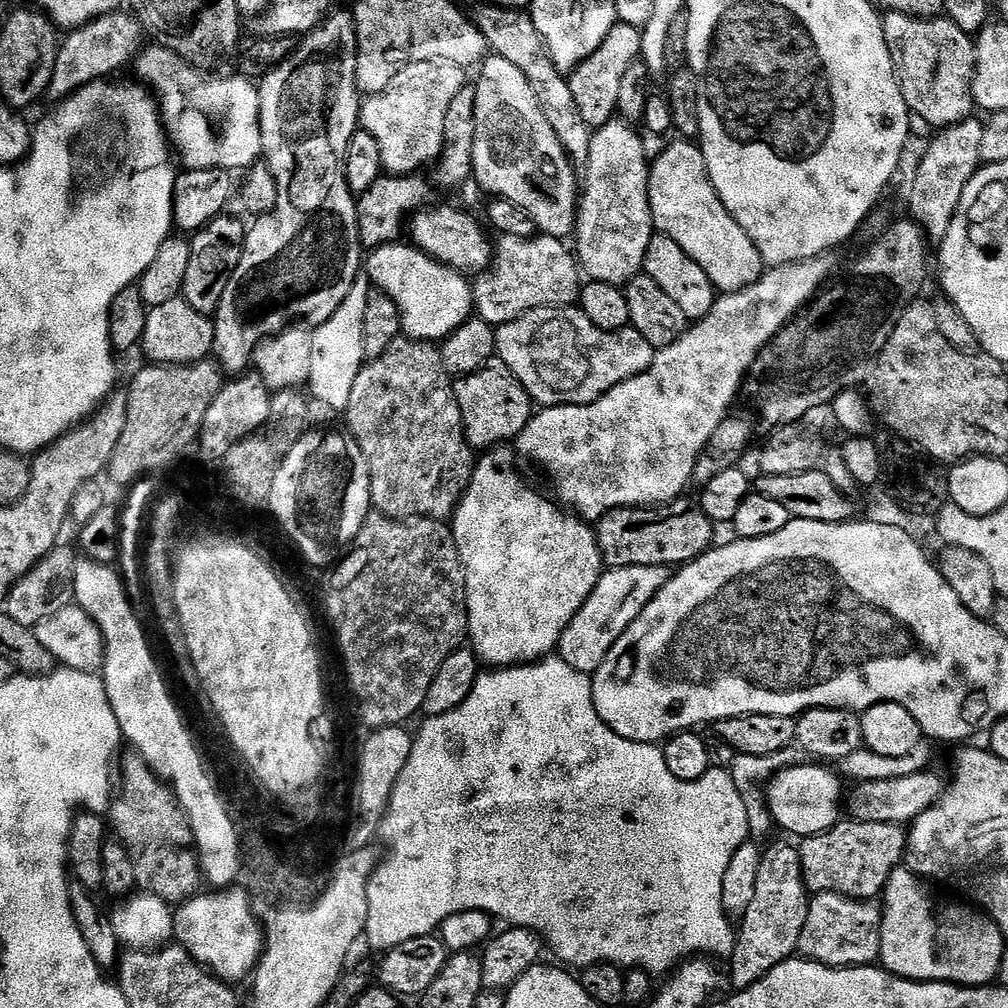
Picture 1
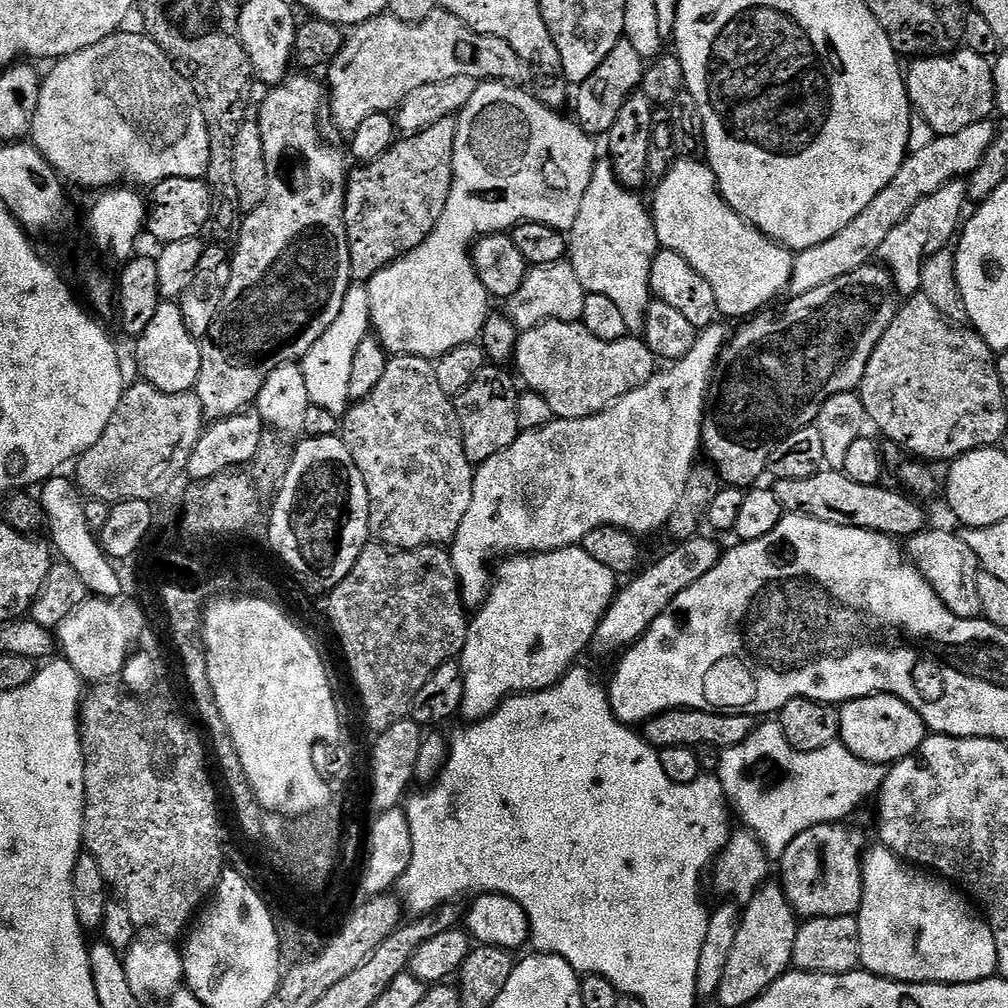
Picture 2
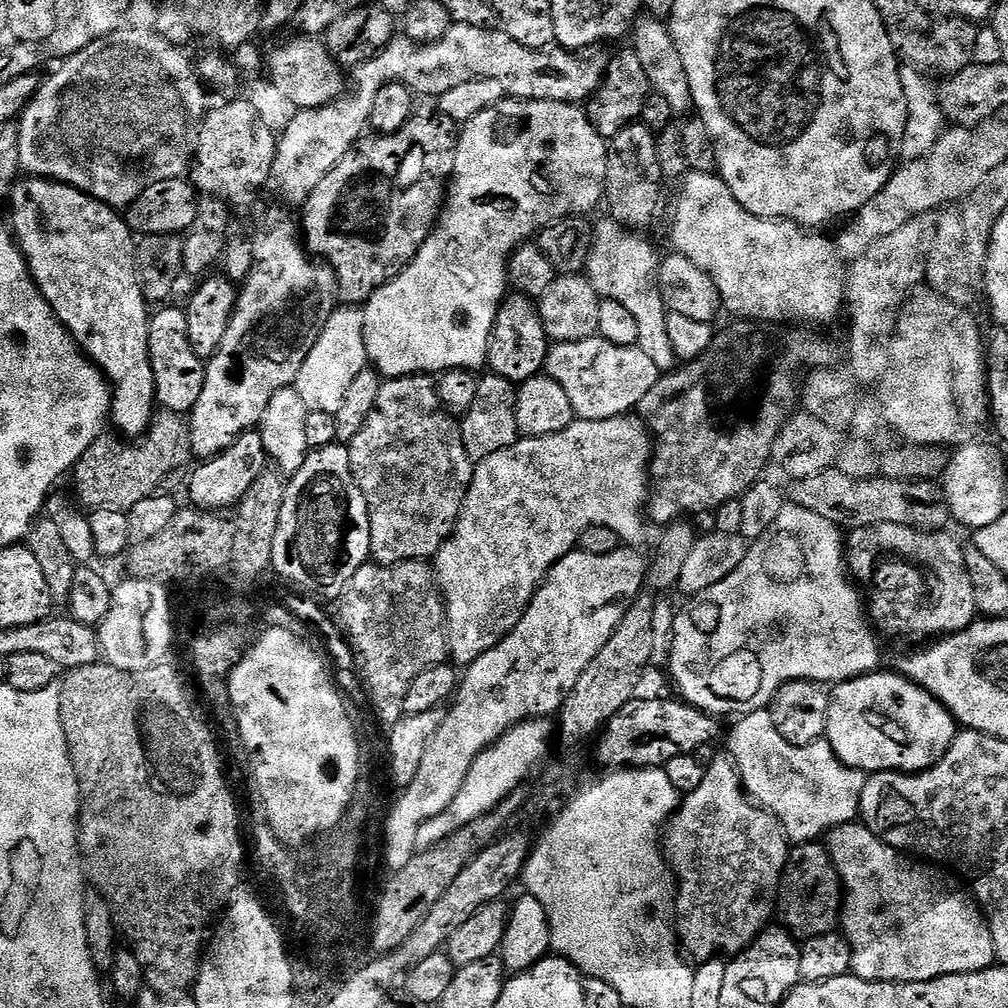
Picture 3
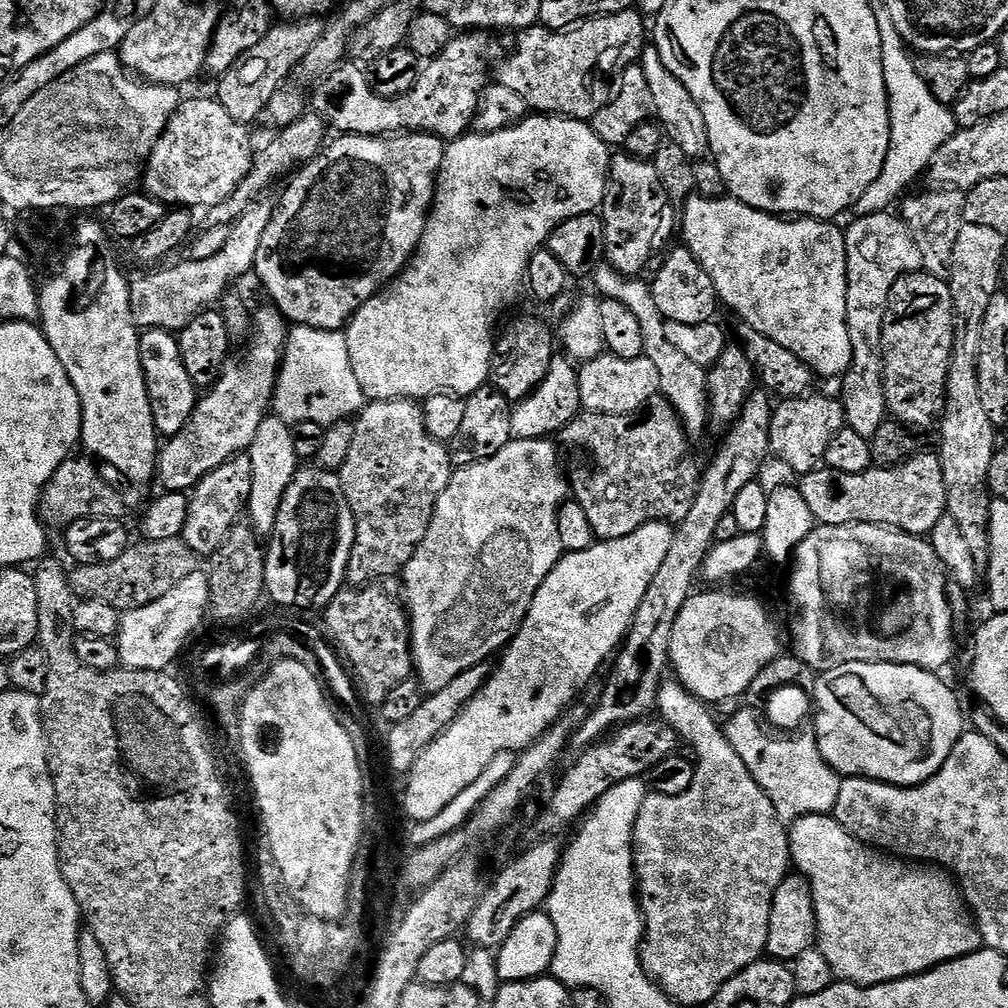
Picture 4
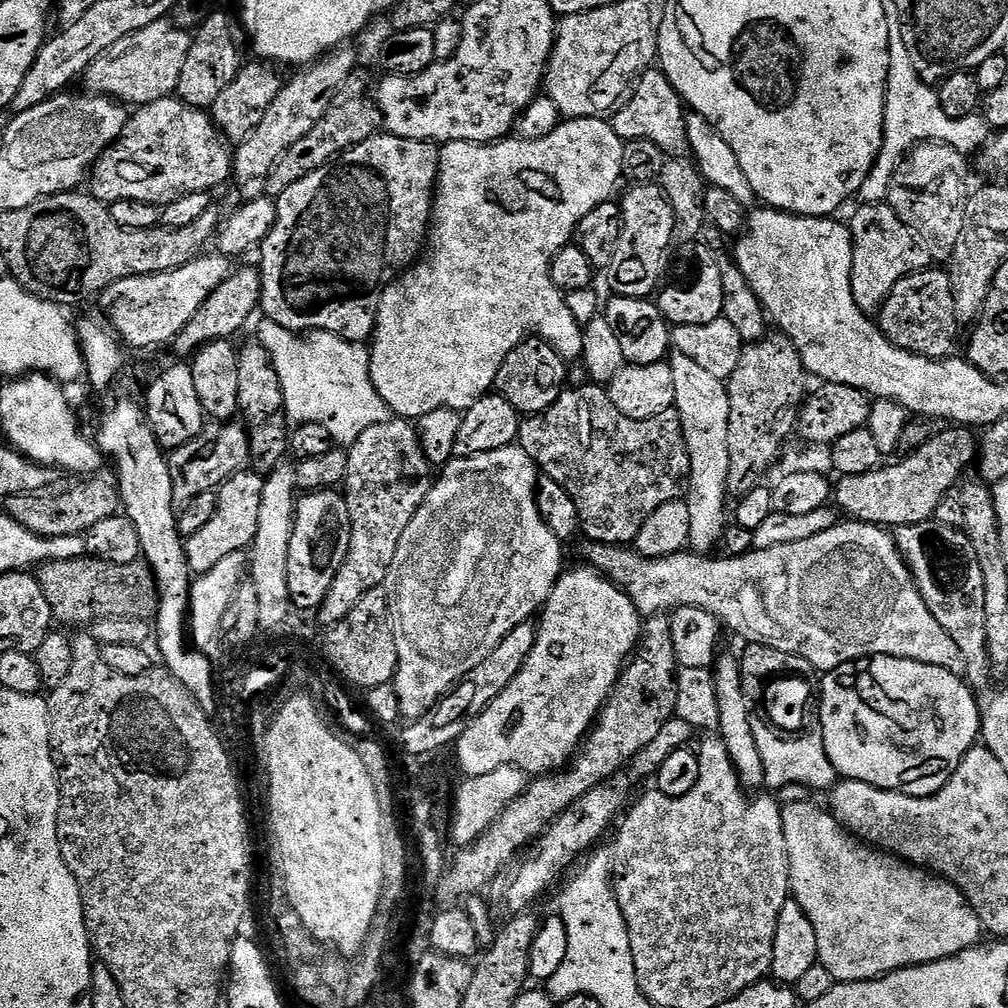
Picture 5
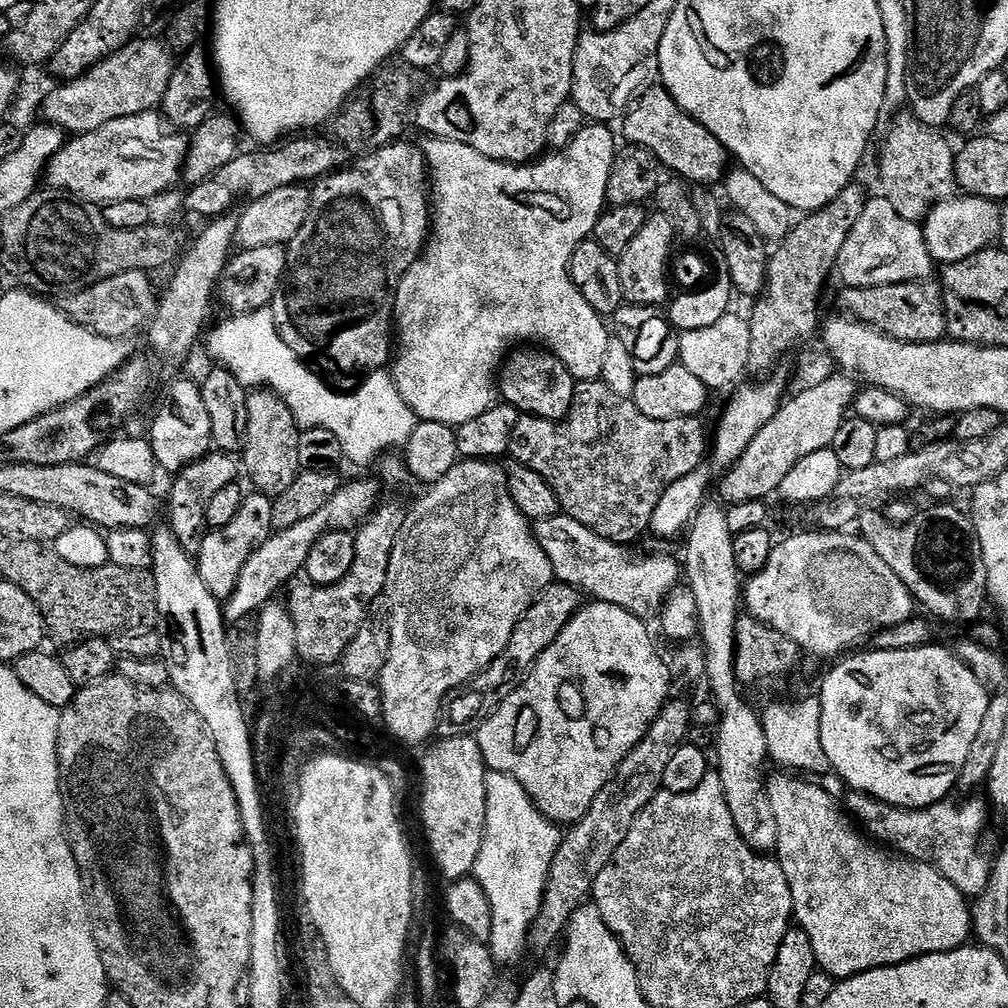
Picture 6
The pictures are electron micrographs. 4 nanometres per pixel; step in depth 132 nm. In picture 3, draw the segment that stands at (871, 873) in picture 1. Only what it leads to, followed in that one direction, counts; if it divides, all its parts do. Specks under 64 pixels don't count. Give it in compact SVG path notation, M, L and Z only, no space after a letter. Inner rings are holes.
M823 843L798 844L789 851L784 873L780 876L778 916L784 919L783 927L800 942L837 931L842 920L840 876Z

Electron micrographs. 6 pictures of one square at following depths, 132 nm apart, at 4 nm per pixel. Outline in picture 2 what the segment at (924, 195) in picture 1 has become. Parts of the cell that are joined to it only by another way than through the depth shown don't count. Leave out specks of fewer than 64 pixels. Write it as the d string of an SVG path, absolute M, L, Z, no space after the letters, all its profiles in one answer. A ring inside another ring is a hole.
M952 180L942 186L942 190L934 190L934 194L922 198L922 202L918 202L918 206L914 206L914 210L906 214L904 221L890 230L886 242L882 242L878 260L891 274L896 291L901 297L915 296L920 292L924 261L935 252L945 251L953 243L965 215L964 204L966 205L965 181Z

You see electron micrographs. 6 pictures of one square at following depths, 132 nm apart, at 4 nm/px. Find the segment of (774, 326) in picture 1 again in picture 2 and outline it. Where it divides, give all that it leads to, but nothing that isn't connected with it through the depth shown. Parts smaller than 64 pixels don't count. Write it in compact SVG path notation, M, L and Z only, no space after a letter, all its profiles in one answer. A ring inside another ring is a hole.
M991 119L974 122L974 126L966 126L966 130L958 130L953 136L937 136L922 150L913 152L904 158L904 165L894 174L890 186L846 226L846 230L838 230L834 238L826 238L826 242L818 242L818 246L810 246L805 252L795 253L792 262L792 296L801 296L810 290L818 290L818 286L826 286L826 282L834 282L834 278L842 278L846 274L856 272L859 268L871 265L879 253L882 242L894 226L898 226L934 190L942 190L952 180L971 176L982 162L986 150L990 148L998 131ZM717 322L708 328L699 329L694 346L690 346L690 354L686 354L681 360L673 360L667 366L653 372L651 378L641 388L636 388L621 400L614 401L606 411L577 420L553 418L548 425L544 425L540 429L521 431L516 441L510 446L506 446L506 450L494 454L494 458L482 462L475 469L472 478L470 510L466 510L466 518L462 518L462 526L458 526L458 534L453 538L450 545L454 570L460 583L460 597L464 600L465 609L475 610L479 608L488 597L490 585L494 579L492 567L501 558L511 558L517 554L556 552L560 548L574 548L583 545L586 534L590 534L590 530L598 530L599 528L621 528L623 532L641 534L640 532L656 532L659 528L661 531L667 525L670 513L674 511L678 498L682 498L682 490L697 463L696 451L698 454L702 448L704 417L710 404L712 378L716 370L716 363L720 361L720 351L724 349L724 345L730 339L729 329L724 329L722 324Z

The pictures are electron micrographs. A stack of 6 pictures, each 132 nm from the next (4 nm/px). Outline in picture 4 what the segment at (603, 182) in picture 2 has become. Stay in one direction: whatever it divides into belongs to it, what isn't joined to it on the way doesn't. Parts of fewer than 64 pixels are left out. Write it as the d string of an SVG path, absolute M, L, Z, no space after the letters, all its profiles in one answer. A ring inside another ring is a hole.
M601 266L594 273L596 288L601 297L608 300L622 302L642 326L644 332L644 355L658 366L660 374L660 392L663 399L676 407L676 413L684 421L685 429L689 433L700 432L710 423L710 397L708 377L705 365L694 362L682 354L675 343L670 339L670 332L666 327L664 315L658 310L654 302L654 294L649 281L635 276L624 276L618 269L611 266ZM604 295L604 296L603 296Z

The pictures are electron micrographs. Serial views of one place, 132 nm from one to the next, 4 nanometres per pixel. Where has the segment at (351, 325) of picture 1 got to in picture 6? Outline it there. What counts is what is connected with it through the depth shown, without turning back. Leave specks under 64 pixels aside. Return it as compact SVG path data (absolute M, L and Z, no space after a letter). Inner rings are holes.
M267 307L260 308L255 312L242 312L239 314L232 314L228 316L229 320L224 320L220 325L217 326L216 329L209 331L206 336L206 344L208 340L208 352L210 355L216 359L215 363L219 365L221 368L225 368L226 370L230 370L230 374L234 374L234 378L238 378L238 382L242 382L242 386L249 390L255 389L271 389L277 395L284 400L286 406L290 408L293 412L293 416L296 419L297 423L304 428L325 428L326 430L330 430L333 434L338 438L338 442L342 442L342 446L344 447L344 455L346 457L347 463L352 464L372 464L375 465L377 461L381 459L382 454L391 453L393 450L403 449L404 443L410 438L410 434L414 434L414 430L416 429L416 425L418 423L418 417L412 413L410 410L410 406L406 406L406 402L402 398L402 394L398 394L398 386L392 381L391 375L387 371L377 370L371 375L367 377L368 380L364 385L361 386L357 392L348 392L345 396L339 396L338 393L335 392L332 388L327 388L326 385L323 384L322 381L319 380L318 377L315 376L314 373L311 372L310 369L307 368L305 361L294 354L294 350L290 350L290 346L286 346L286 342L282 342L282 338L278 334L278 330L276 329L276 323L274 322L274 318L272 317L271 311Z

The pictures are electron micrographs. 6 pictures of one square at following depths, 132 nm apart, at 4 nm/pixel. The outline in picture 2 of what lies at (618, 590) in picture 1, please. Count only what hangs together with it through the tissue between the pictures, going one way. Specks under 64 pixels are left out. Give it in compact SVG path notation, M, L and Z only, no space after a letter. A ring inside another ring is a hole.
M697 534L690 540L679 541L672 546L676 548L670 549L657 564L650 565L648 572L641 571L633 575L629 579L633 580L625 588L623 585L617 591L594 634L591 642L593 649L597 648L600 652L619 653L625 646L635 644L652 625L654 618L658 618L662 610L666 610L666 606L670 606L670 602L674 602L674 598L682 594L682 590L694 586L698 578L703 578L706 574L710 574L710 570L714 570L714 566L720 562L722 548L711 540L713 539L711 535L708 535L709 537L704 535Z

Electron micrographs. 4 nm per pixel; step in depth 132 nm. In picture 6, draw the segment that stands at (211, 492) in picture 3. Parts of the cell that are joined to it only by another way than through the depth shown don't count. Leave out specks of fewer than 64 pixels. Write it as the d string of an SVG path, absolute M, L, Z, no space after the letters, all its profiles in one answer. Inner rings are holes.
M255 490L245 495L238 514L226 526L213 528L205 536L198 555L195 557L196 569L202 574L202 582L206 582L206 590L214 594L214 598L221 602L227 602L234 594L238 584L239 574L246 565L257 545L266 542L274 532L273 497L264 496L263 493Z

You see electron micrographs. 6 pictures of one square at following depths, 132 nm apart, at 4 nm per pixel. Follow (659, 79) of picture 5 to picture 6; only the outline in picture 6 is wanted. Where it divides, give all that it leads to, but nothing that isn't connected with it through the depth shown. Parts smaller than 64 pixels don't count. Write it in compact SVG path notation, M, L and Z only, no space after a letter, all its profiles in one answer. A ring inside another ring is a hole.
M649 86L636 97L623 117L624 136L629 145L637 148L648 148L660 160L669 173L675 174L689 185L716 186L723 181L730 168L730 157L727 150L674 98L663 86Z

